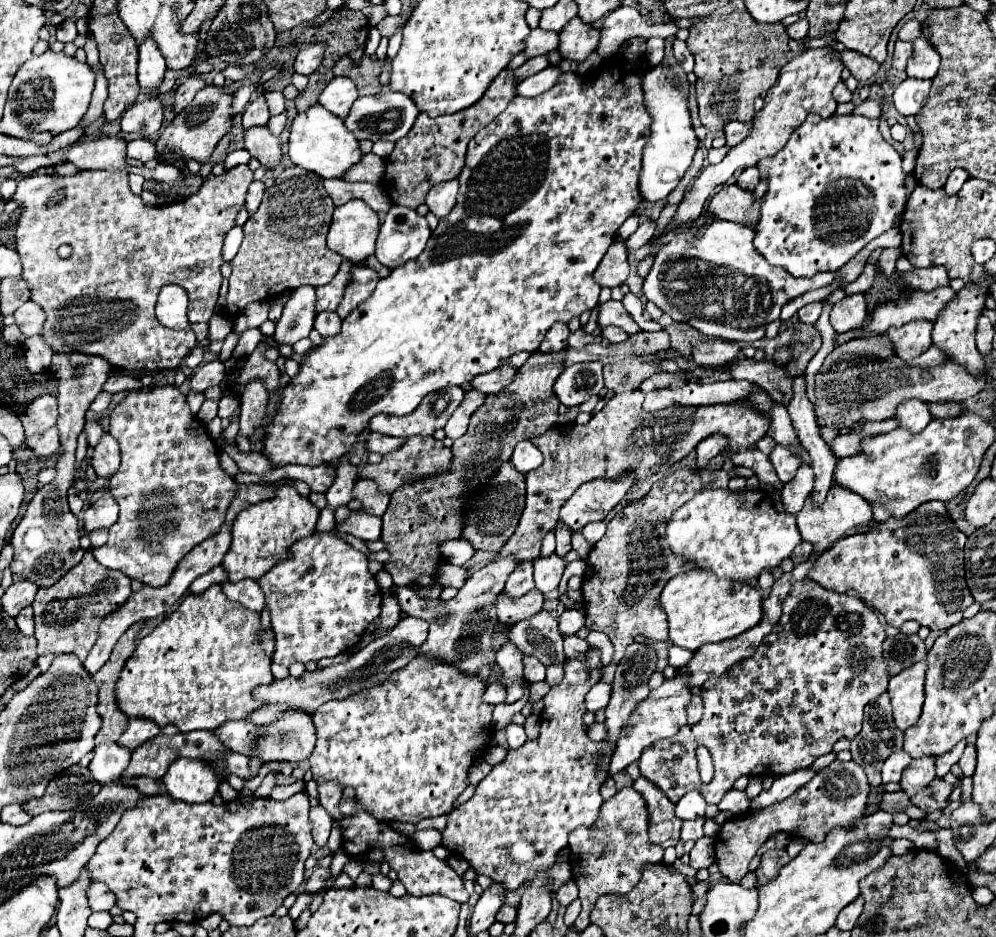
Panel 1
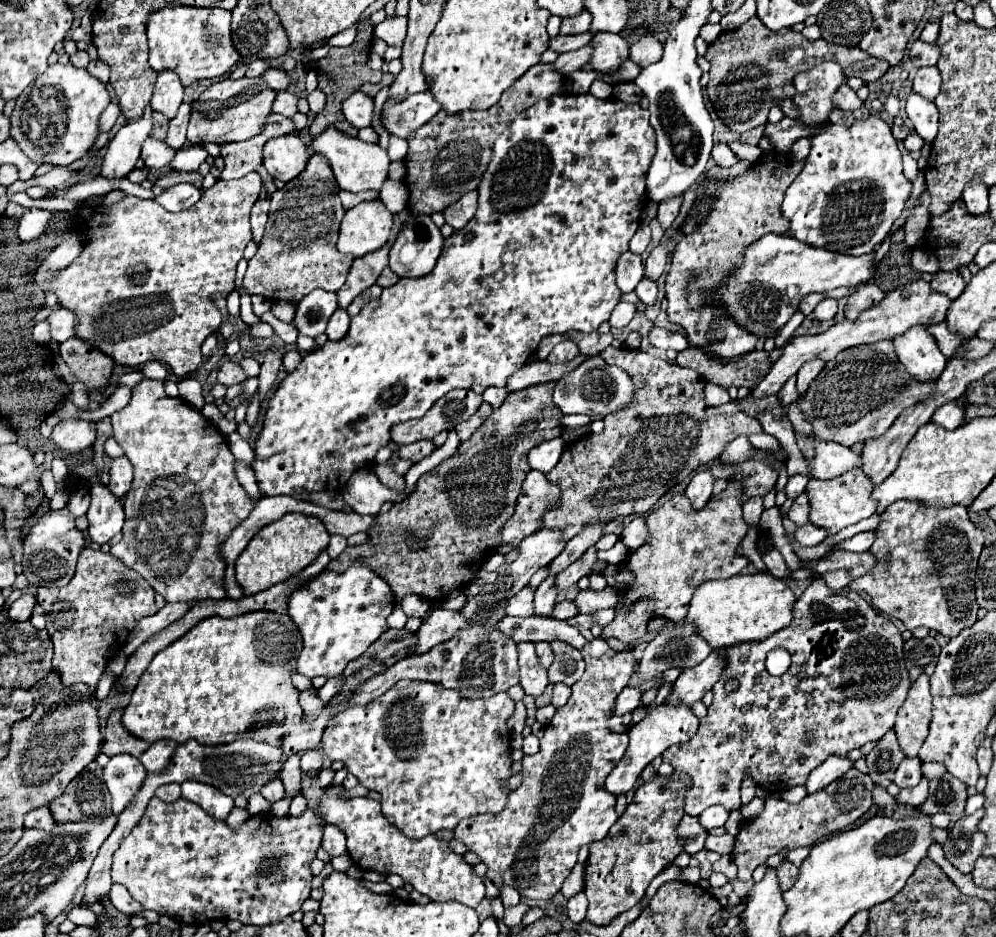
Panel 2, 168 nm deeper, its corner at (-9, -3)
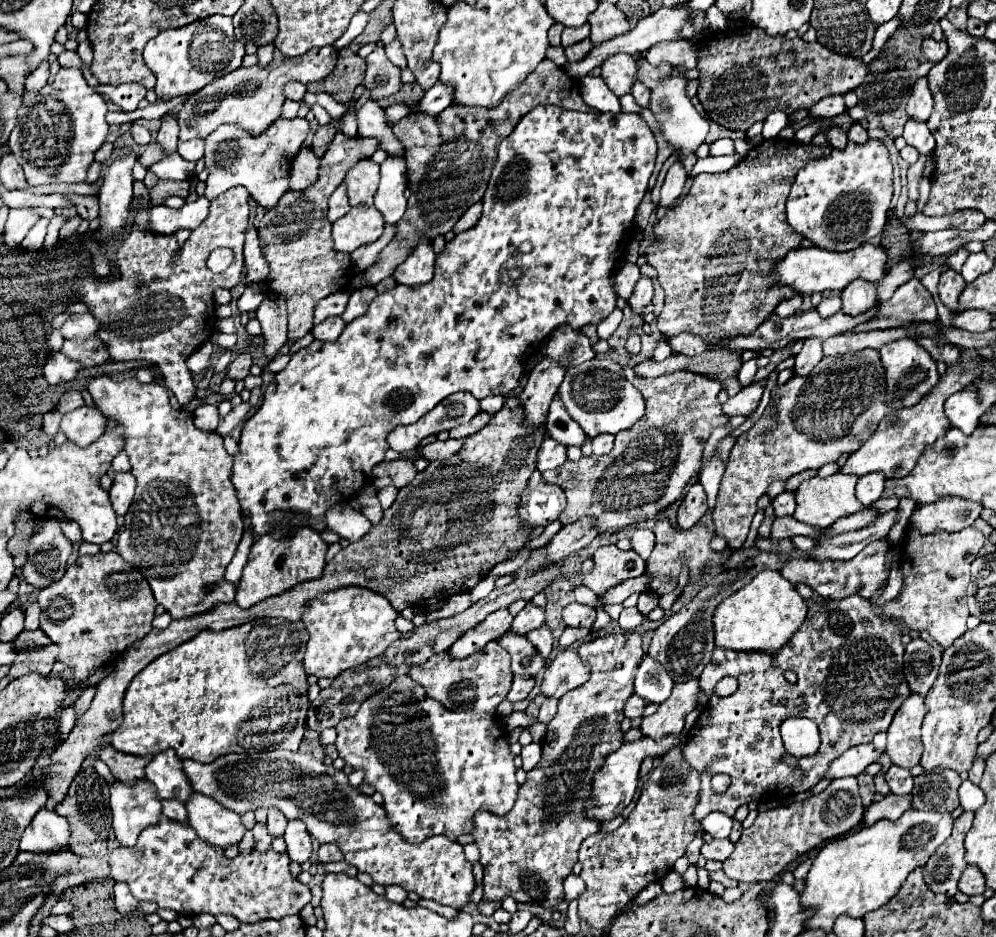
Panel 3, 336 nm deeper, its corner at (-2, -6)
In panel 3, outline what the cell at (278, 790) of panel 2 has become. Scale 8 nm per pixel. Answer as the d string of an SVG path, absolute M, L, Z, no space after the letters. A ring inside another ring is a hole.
M269 810L269 818L267 818L267 830L271 834L271 838L277 838L277 836L283 836L285 834L285 828L287 828L287 820L285 816L279 812L279 810Z

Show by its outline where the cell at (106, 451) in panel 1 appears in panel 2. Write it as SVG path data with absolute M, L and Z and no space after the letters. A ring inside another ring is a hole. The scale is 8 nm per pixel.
M116 457L110 463L110 483L108 489L116 497L124 497L132 483L132 463L126 457Z

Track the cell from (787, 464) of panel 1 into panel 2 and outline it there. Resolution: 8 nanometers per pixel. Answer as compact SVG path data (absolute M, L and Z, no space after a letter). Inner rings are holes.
M800 473L790 475L790 479L788 479L788 483L786 483L786 495L792 497L792 499L798 497L800 493L804 493L806 483L808 483L808 477L806 477L806 475L800 475Z

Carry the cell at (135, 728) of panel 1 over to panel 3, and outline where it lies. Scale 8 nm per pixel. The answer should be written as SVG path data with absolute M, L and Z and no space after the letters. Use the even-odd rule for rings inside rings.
M173 750L157 754L145 768L147 780L155 784L161 800L179 800L185 804L193 794L193 786L181 768L181 760Z

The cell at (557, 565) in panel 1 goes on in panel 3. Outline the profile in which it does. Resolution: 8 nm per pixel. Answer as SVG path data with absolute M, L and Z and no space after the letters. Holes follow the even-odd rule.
M527 604L515 618L511 624L511 632L525 636L529 630L539 628L545 624L545 612L533 604Z

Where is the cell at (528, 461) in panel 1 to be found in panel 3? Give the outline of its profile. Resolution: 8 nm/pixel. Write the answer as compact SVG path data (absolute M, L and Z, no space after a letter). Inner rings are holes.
M547 436L539 448L539 456L537 456L537 470L545 472L545 470L553 470L557 466L561 466L567 460L567 446L563 446L561 442L553 440L551 436Z

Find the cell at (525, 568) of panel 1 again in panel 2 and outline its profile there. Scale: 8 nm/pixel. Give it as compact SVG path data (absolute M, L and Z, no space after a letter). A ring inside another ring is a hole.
M526 585L524 589L520 589L520 593L516 593L508 605L506 605L506 615L512 617L532 617L532 597L534 597L534 589L530 585Z

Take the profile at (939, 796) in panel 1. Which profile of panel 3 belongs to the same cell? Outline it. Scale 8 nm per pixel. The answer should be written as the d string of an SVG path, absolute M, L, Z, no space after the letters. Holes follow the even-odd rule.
M937 768L931 774L925 774L915 780L911 792L911 806L917 810L935 810L935 812L953 812L959 806L957 790L961 786L961 776L953 770Z

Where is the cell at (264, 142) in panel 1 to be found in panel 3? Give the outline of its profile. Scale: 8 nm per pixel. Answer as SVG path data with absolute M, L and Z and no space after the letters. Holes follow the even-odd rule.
M303 148L291 162L291 190L305 190L317 182L317 172L319 172L319 158L309 150Z

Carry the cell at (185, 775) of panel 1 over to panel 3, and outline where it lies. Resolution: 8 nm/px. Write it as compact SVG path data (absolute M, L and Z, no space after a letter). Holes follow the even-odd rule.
M193 794L187 802L189 824L197 832L197 836L213 848L229 848L239 844L245 836L245 826L241 824L241 816L229 812L209 796Z

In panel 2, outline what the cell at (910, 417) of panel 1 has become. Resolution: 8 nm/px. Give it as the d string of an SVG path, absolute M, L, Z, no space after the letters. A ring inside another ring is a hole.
M950 401L936 409L936 413L932 415L932 423L944 429L956 429L964 423L964 407L958 405L956 401Z

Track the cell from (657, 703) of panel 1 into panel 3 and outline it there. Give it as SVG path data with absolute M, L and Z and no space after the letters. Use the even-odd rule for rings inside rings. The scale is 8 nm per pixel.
M665 736L663 740L655 742L651 738L641 738L629 744L623 744L617 752L613 752L605 764L601 766L601 772L597 772L597 776L593 776L593 800L589 800L589 808L585 808L585 816L589 816L589 820L597 820L597 822L609 822L615 816L623 814L623 810L631 804L635 790L637 790L637 772L639 766L643 762L645 756L663 756L667 754L671 748L675 748L679 744L681 736Z

